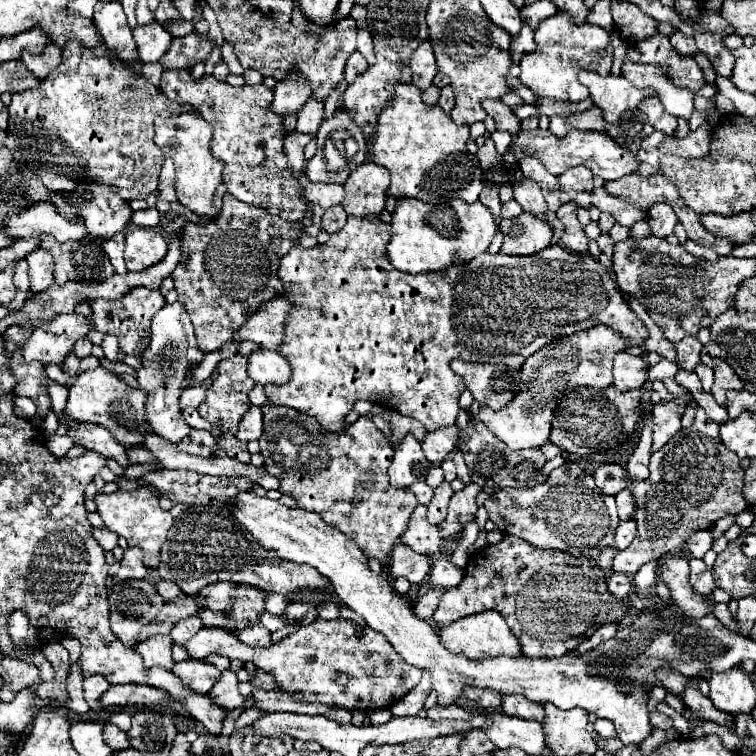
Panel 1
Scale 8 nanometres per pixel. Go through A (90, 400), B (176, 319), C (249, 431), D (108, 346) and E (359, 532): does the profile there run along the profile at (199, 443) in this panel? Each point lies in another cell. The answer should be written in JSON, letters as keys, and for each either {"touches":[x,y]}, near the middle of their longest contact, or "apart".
{"A":{"touches":[144,437]},"B":{"touches":[169,440]},"C":"apart","D":"apart","E":{"touches":[273,475]}}

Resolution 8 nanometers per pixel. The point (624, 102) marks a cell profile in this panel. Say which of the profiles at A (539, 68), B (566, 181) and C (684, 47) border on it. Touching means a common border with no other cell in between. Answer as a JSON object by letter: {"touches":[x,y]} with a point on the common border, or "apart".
{"A":{"touches":[583,84]},"B":"apart","C":"apart"}

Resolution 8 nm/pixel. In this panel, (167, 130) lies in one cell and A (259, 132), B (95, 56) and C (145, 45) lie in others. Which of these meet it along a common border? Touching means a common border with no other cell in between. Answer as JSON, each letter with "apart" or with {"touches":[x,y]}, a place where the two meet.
{"A":{"touches":[209,144]},"B":{"touches":[165,117]},"C":"apart"}

